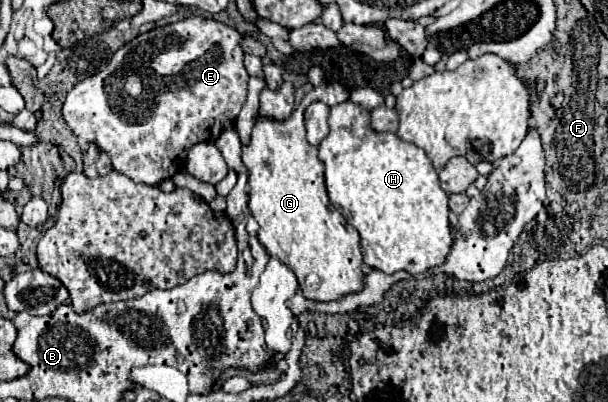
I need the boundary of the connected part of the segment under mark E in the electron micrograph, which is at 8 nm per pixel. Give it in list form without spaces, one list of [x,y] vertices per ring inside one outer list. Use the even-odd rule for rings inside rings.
[[[192,16],[176,24],[154,28],[124,44],[108,62],[108,66],[94,76],[78,82],[66,96],[62,116],[80,140],[80,144],[98,144],[112,160],[116,172],[126,174],[134,182],[160,184],[170,180],[186,166],[190,146],[198,142],[214,142],[226,128],[232,128],[240,108],[246,102],[248,74],[242,62],[242,34],[234,28]]]

